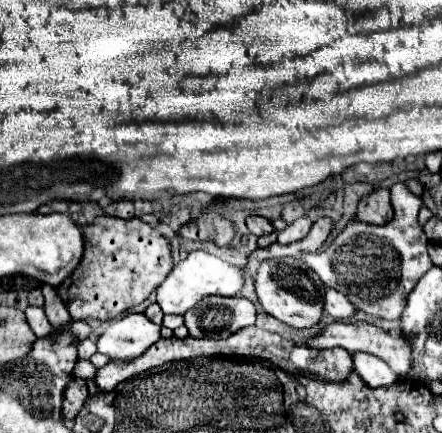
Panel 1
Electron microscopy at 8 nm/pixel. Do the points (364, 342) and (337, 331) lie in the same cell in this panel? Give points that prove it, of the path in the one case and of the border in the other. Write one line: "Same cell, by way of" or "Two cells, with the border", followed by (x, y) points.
Same cell, by way of (350, 336)

